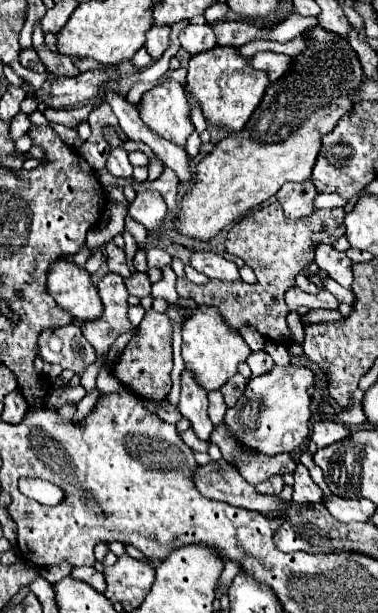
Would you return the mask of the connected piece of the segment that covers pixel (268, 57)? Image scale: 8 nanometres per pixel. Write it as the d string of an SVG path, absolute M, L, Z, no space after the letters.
M258 52L252 58L252 66L268 72L272 82L278 82L278 78L282 78L282 74L286 74L286 70L290 70L290 62L294 62L290 56L274 54L274 52Z

